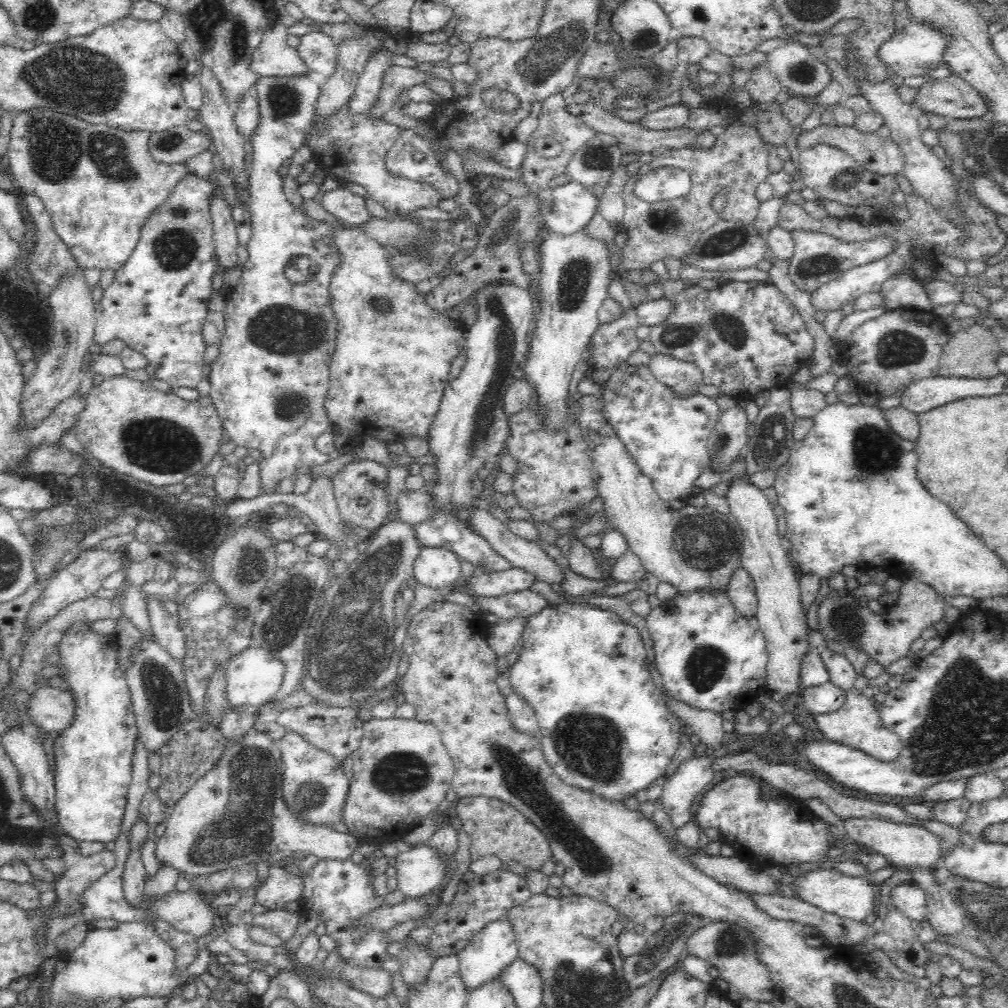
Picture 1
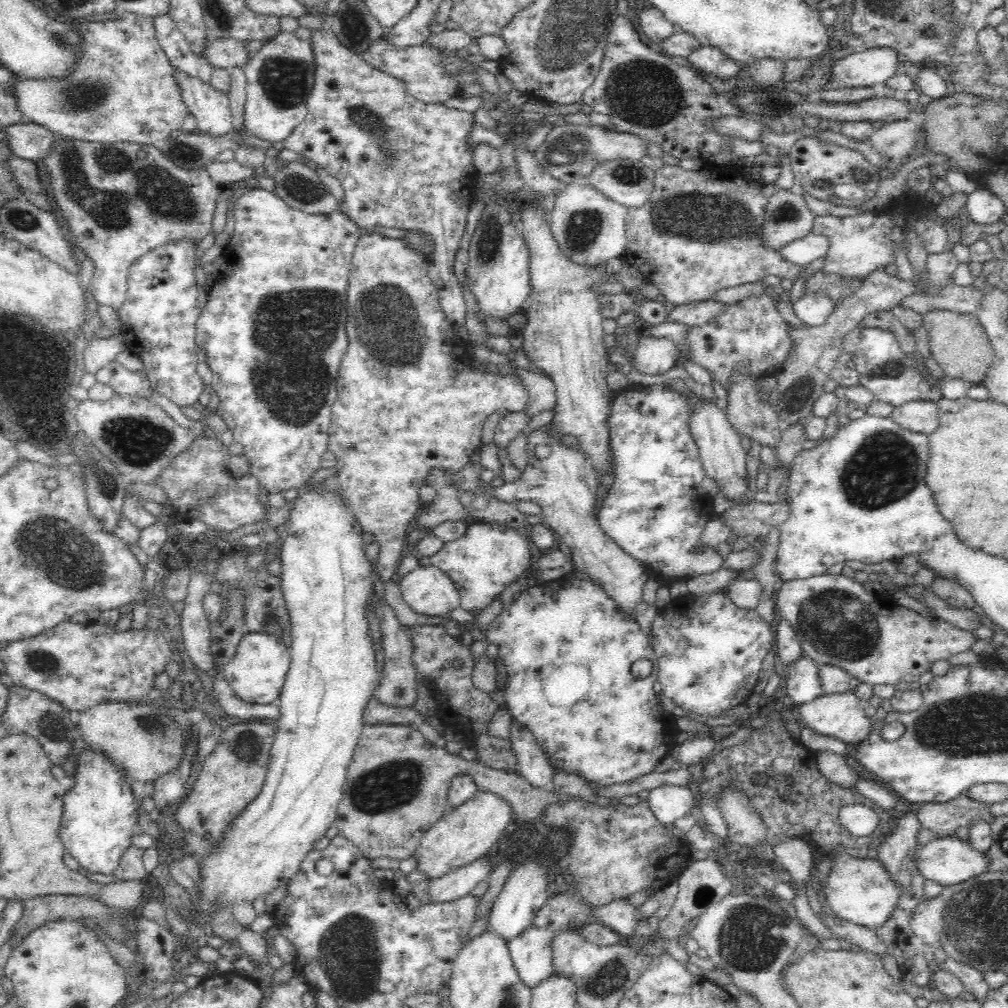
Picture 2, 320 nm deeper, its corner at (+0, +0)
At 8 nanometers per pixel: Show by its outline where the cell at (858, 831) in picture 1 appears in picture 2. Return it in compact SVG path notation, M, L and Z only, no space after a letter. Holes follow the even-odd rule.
M956 835L952 837L934 837L927 845L918 846L915 852L917 867L923 878L934 880L943 887L966 882L974 876L990 870L991 858L986 852L972 848Z

